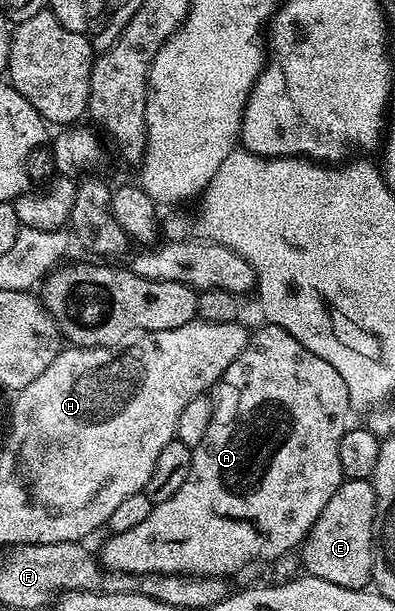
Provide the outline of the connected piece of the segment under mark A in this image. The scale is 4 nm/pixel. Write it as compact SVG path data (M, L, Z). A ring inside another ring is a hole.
M264 325L261 331L253 330L248 336L248 348L235 361L228 366L226 373L222 373L220 382L214 388L214 406L212 408L212 420L210 429L206 429L206 437L196 447L192 448L192 464L190 465L190 477L182 484L182 489L170 497L170 501L162 501L153 506L150 517L140 522L135 529L126 529L126 533L117 535L109 534L104 543L104 555L102 563L114 573L125 575L198 575L201 577L217 577L216 575L232 575L235 571L243 569L247 563L255 559L276 559L287 551L292 551L301 546L308 537L308 531L318 521L318 513L326 509L326 501L334 497L341 483L344 482L342 464L338 462L338 444L342 437L353 426L352 420L354 408L350 401L350 393L346 389L346 381L334 365L322 361L310 349L306 349L297 339L290 337L286 329Z

